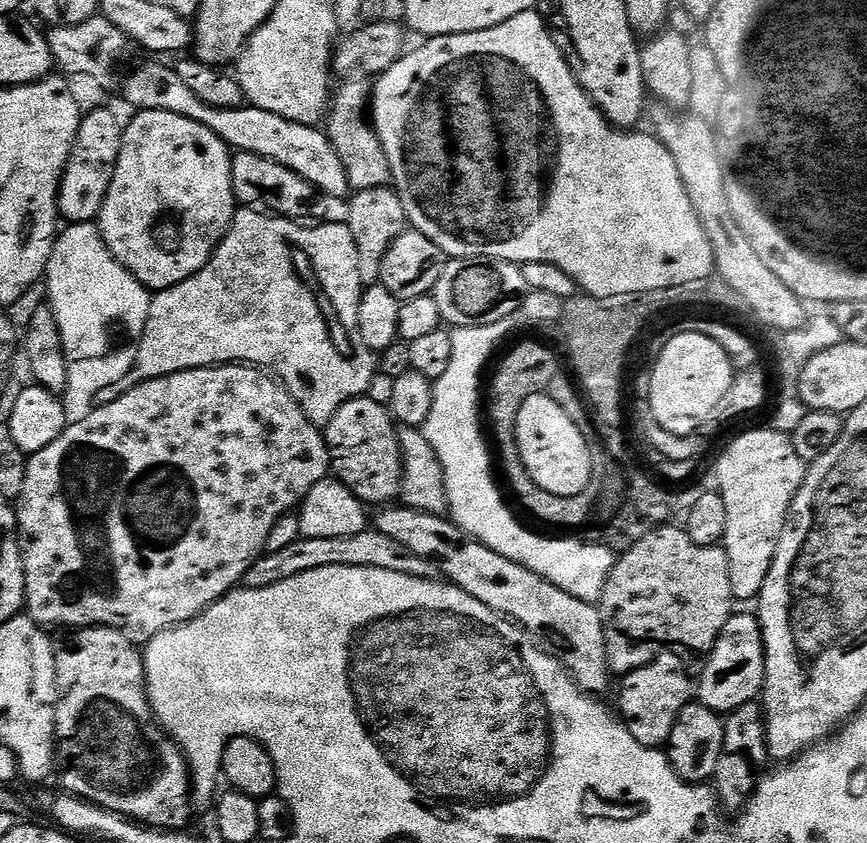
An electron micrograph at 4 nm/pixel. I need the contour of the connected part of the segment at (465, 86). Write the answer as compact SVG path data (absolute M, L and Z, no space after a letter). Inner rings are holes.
M529 10L502 22L493 28L477 32L463 32L449 36L433 36L425 39L421 48L405 51L390 70L375 81L370 92L370 119L390 158L394 187L399 192L404 209L408 211L409 225L415 231L426 234L443 250L445 257L485 256L491 260L507 260L523 266L530 262L550 262L558 270L566 270L576 277L577 285L588 294L614 292L661 292L666 286L702 282L714 272L714 250L710 250L710 238L690 206L690 194L682 186L682 174L674 166L670 150L641 130L625 130L608 123L588 92L570 70L562 50L554 42L552 32L539 11Z

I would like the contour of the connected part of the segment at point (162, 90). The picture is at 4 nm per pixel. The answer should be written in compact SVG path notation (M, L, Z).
M144 64L137 72L130 73L124 80L124 96L133 104L133 109L146 112L162 110L190 118L218 134L218 138L222 138L229 149L270 158L278 162L278 166L286 166L286 170L294 170L294 174L306 178L306 182L310 182L317 193L325 192L336 200L349 199L346 166L342 166L342 158L338 158L338 150L334 150L327 131L319 127L290 122L278 114L270 114L270 110L251 106L238 110L218 110L206 106L206 102L196 97L184 85L182 78L178 78L175 67L168 65L167 68L164 64Z

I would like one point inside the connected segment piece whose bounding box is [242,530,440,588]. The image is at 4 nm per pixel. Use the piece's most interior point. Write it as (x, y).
(371, 549)

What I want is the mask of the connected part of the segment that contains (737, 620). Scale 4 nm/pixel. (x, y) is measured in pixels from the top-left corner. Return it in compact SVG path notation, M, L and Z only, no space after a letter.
M737 611L726 622L714 650L706 657L698 676L698 700L710 711L727 714L738 710L738 706L753 703L763 693L766 674L764 635L760 621L755 615Z

